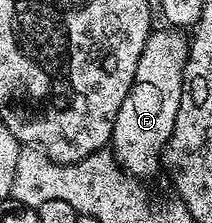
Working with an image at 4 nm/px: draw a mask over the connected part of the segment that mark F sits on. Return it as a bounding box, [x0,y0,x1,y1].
[109,29,189,181]

